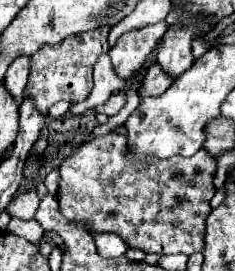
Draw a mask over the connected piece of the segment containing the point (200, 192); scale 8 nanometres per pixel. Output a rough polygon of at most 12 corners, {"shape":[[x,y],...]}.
{"shape":[[108,133],[60,165],[66,219],[146,253],[204,247],[206,149],[124,163]]}

